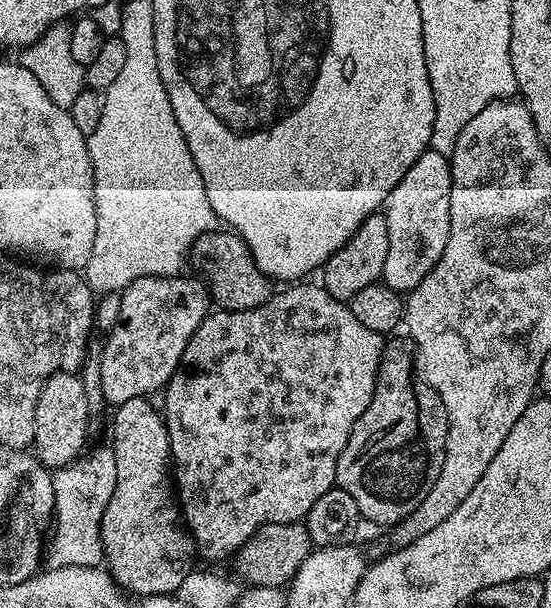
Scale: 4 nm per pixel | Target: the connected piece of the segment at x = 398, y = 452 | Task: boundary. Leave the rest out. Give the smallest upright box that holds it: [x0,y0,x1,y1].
[337,339,449,526]

